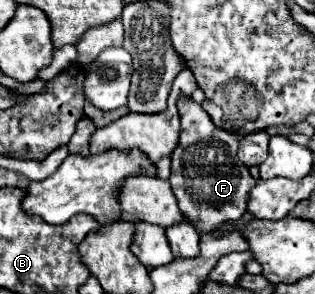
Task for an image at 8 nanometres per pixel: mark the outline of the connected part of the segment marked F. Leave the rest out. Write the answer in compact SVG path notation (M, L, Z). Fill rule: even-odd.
M180 99L182 135L180 147L172 153L170 185L178 199L178 207L188 223L200 233L216 229L226 221L236 221L246 211L250 189L258 185L248 167L238 159L240 133L216 127L206 111L192 99Z

